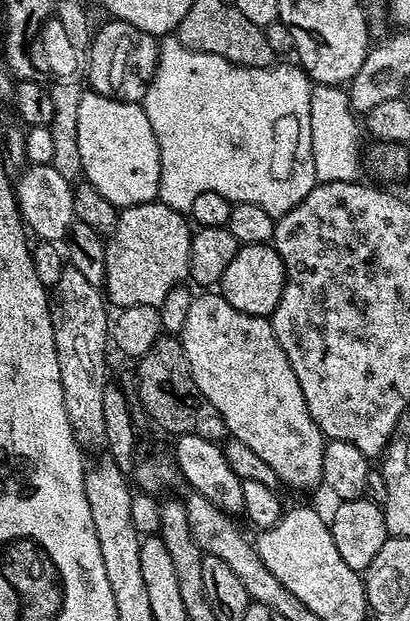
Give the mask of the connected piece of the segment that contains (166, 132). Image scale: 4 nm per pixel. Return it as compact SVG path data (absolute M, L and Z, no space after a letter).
M166 38L161 41L158 50L158 65L156 74L148 86L148 94L143 98L142 109L148 114L148 122L152 122L152 134L156 134L156 146L160 146L160 182L158 183L158 200L172 206L172 210L189 214L192 202L196 202L199 194L215 192L220 194L231 205L251 204L268 210L275 218L288 214L292 206L304 202L308 194L318 183L316 166L312 162L312 118L308 114L310 105L310 89L312 81L297 63L275 63L268 68L245 68L239 64L228 62L211 52L193 52L188 50L176 38Z

